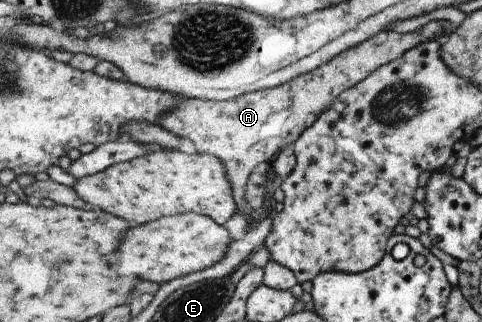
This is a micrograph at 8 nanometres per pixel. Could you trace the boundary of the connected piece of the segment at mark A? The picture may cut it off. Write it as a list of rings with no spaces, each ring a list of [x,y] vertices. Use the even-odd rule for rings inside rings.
[[[440,20],[431,21],[423,26],[420,31],[411,33],[385,30],[376,33],[374,37],[346,49],[332,60],[326,61],[324,65],[286,85],[262,89],[232,100],[185,98],[182,103],[180,99],[178,107],[172,113],[168,115],[164,113],[161,124],[172,133],[191,139],[202,154],[217,155],[226,163],[228,177],[231,177],[232,187],[235,189],[239,213],[246,217],[248,215],[252,221],[258,213],[248,205],[248,184],[261,164],[273,162],[283,149],[295,144],[307,129],[312,127],[318,116],[334,103],[334,99],[340,93],[354,87],[382,65],[402,57],[408,49],[434,40],[435,37],[440,36],[443,39]],[[247,208],[251,212],[247,211]]]

